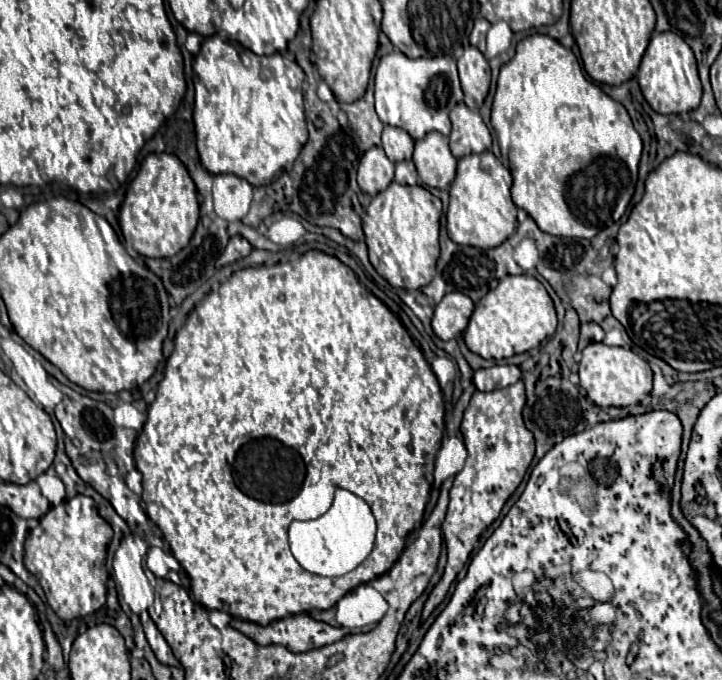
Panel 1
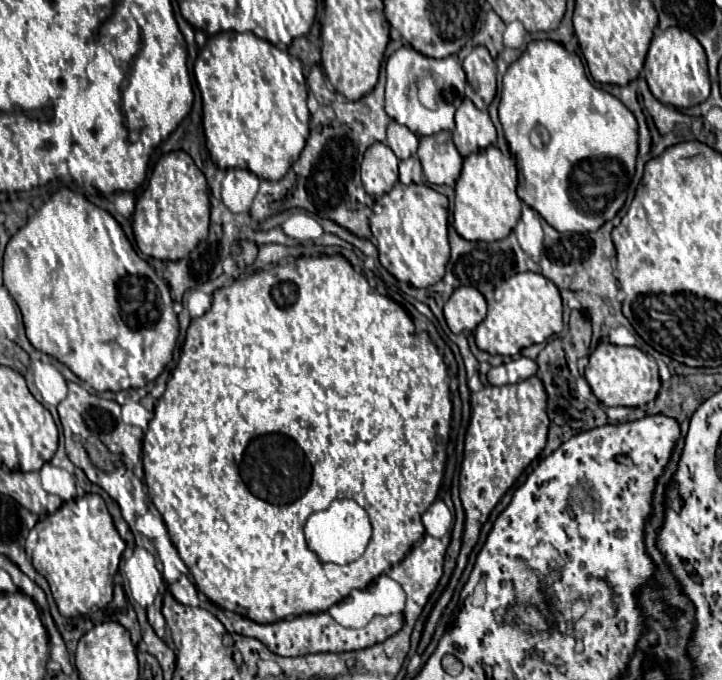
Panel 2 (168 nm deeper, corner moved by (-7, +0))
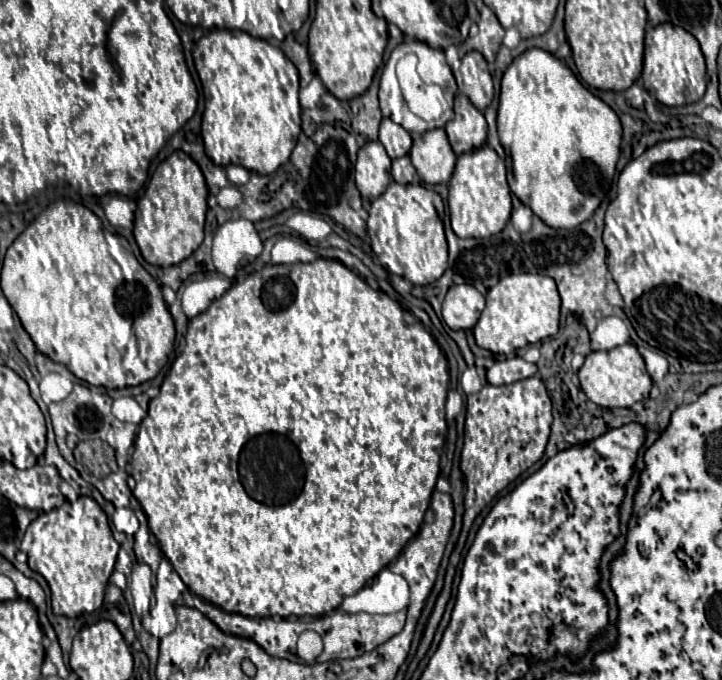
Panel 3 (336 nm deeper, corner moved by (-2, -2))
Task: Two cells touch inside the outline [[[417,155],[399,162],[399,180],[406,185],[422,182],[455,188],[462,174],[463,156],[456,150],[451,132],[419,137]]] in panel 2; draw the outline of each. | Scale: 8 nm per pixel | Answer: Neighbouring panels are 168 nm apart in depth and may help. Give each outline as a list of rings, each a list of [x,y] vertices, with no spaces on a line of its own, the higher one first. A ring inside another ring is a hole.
[[[451,132],[419,137],[416,152],[426,183],[455,188],[462,174],[464,157],[456,150]]]
[[[415,155],[399,162],[399,180],[406,185],[425,182],[419,158]]]

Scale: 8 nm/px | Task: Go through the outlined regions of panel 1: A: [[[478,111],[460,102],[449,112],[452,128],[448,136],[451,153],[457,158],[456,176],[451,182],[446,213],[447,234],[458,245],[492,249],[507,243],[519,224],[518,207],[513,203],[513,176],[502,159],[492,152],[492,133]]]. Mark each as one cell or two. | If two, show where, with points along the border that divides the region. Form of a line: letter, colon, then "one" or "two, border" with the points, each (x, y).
A: two, border (490, 150), (467, 154), (457, 159)

